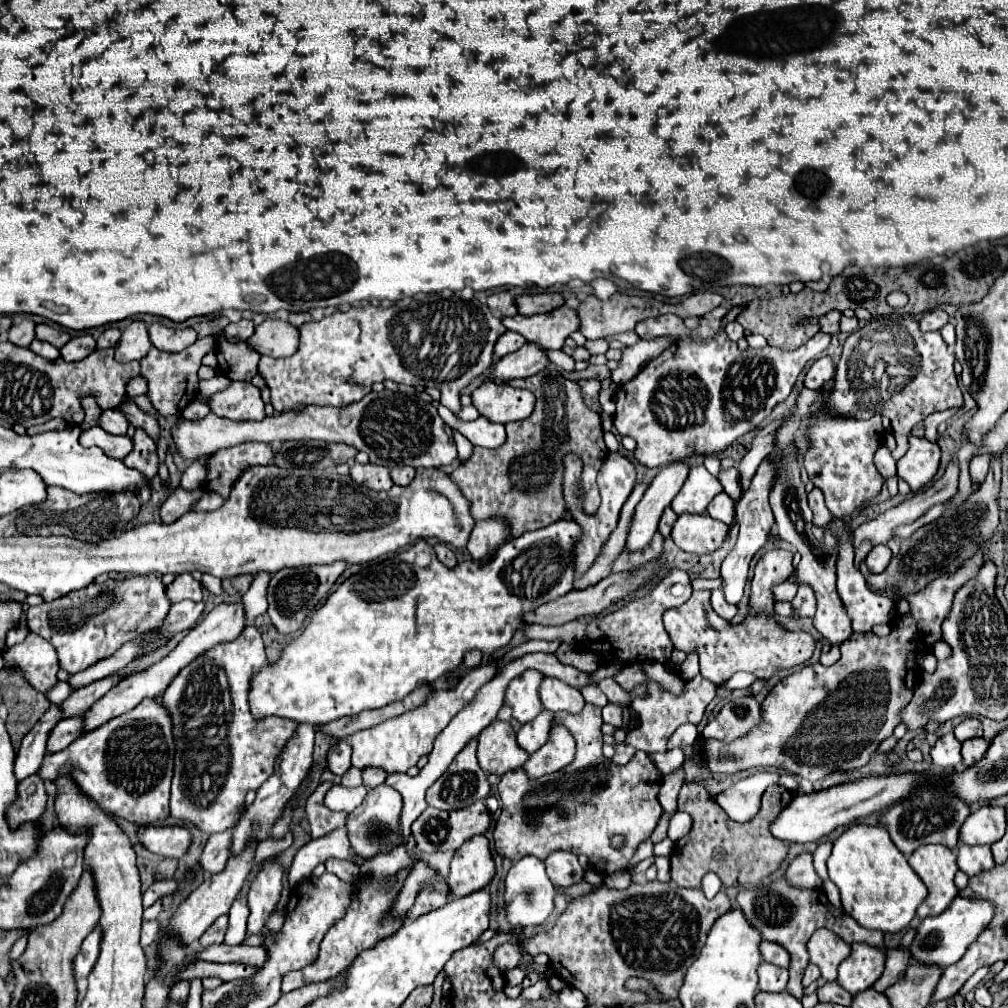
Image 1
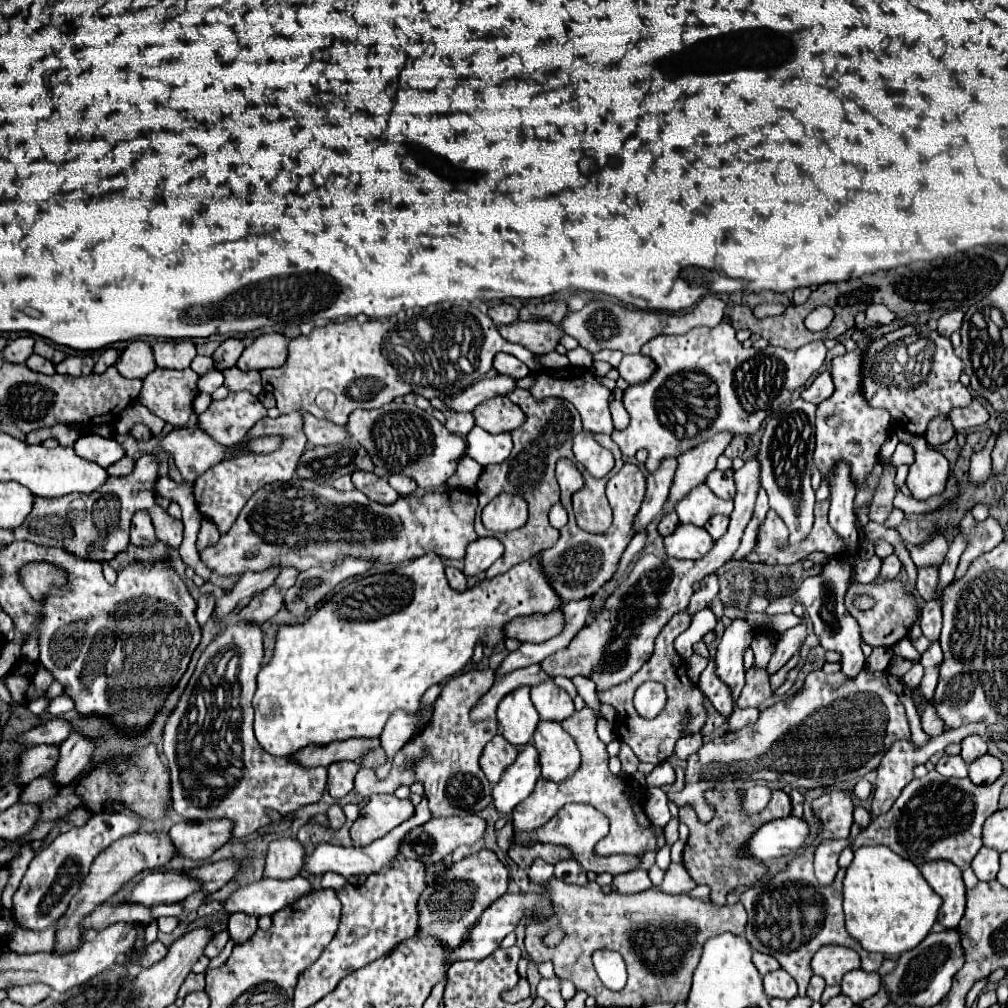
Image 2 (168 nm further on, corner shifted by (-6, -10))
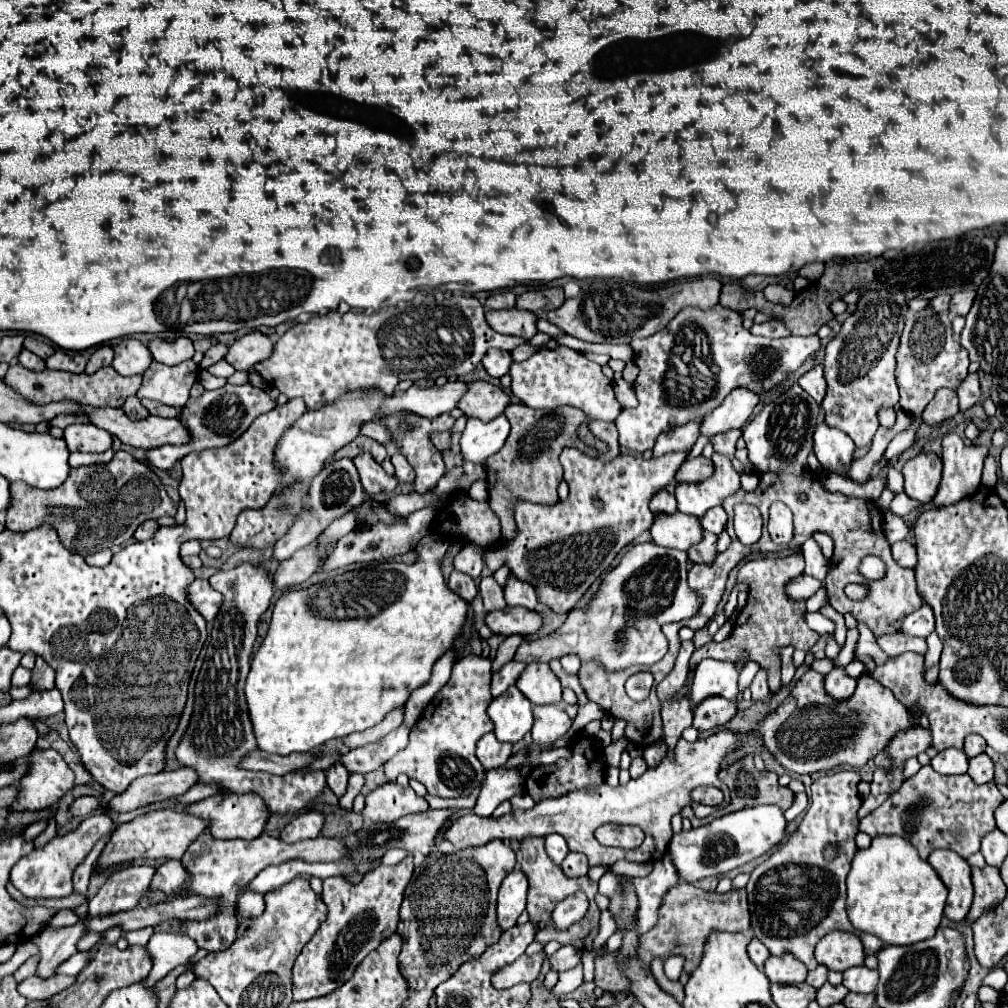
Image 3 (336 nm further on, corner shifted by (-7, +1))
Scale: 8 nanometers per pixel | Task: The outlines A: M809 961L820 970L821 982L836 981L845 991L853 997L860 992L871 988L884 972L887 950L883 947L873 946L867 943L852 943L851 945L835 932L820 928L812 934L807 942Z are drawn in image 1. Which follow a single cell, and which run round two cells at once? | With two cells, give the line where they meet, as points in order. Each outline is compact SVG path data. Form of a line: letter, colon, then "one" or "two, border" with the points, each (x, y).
A: two, border (850, 945), (850, 952), (837, 966), (836, 980)

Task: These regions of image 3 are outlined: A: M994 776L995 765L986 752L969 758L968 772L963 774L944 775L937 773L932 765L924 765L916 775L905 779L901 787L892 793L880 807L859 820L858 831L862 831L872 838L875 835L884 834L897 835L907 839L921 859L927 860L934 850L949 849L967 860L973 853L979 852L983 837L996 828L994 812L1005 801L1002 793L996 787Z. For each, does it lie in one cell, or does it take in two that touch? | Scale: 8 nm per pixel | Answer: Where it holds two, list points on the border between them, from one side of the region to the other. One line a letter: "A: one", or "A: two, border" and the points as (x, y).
A: two, border (966, 774), (976, 783), (992, 780)

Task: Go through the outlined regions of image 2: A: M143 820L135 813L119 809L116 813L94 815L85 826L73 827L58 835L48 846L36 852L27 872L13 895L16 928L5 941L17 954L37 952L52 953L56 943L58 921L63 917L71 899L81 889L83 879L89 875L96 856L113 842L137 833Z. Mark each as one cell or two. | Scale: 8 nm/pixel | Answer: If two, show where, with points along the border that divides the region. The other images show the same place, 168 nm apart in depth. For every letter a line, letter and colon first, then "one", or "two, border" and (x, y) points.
A: two, border (57, 921), (51, 922), (42, 929), (31, 929), (17, 925)

